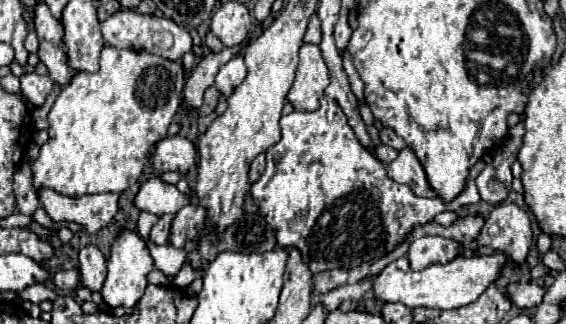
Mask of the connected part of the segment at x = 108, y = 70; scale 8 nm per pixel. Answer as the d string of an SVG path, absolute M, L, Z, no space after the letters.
M106 45L102 49L102 55L100 55L100 71L98 73L76 73L72 77L72 81L62 87L62 93L58 95L50 115L48 115L48 121L50 121L50 129L48 129L48 141L40 147L40 155L38 159L32 163L32 185L36 189L36 193L40 189L52 189L60 195L68 195L68 197L82 197L82 195L90 195L90 193L122 193L126 191L130 185L134 185L142 173L142 167L144 167L144 161L148 159L150 155L150 149L162 139L166 137L166 129L172 121L172 117L178 113L178 107L180 107L180 101L182 101L182 89L184 89L184 69L182 69L182 63L180 61L168 61L168 59L162 59L158 55L150 55L146 51L130 51L130 49L116 49L116 47L110 47Z

